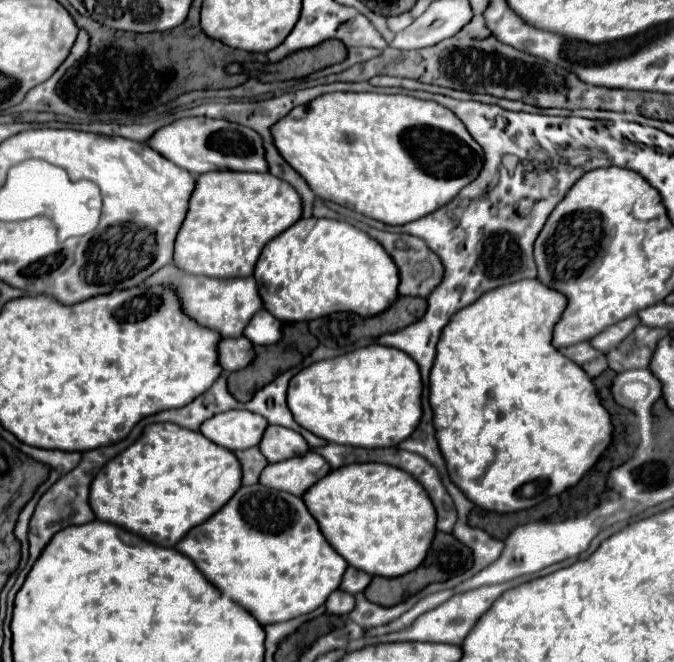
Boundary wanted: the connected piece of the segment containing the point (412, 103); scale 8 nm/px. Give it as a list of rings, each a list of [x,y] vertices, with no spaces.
[[[335,92],[319,96],[307,106],[293,108],[281,122],[277,122],[273,126],[273,138],[283,158],[307,180],[309,188],[319,198],[341,204],[389,226],[419,220],[449,204],[461,188],[479,176],[485,160],[483,148],[449,108],[403,94]]]

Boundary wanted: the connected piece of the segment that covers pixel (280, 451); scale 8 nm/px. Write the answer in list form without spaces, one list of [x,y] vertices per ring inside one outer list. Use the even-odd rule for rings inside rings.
[[[269,426],[259,444],[259,450],[269,462],[281,462],[289,456],[303,456],[309,452],[309,444],[301,434],[283,426]]]

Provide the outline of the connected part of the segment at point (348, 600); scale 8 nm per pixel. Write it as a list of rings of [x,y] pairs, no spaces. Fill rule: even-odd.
[[[335,590],[329,600],[327,600],[327,610],[333,612],[333,614],[339,614],[339,616],[345,616],[349,614],[353,608],[355,608],[355,598],[343,590]]]

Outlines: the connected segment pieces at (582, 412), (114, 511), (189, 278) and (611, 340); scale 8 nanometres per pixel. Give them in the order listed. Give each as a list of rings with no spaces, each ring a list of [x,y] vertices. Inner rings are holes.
[[[537,278],[521,280],[521,282],[513,282],[513,284],[507,284],[507,286],[501,286],[501,288],[495,288],[491,292],[483,294],[477,302],[473,302],[471,306],[465,306],[461,312],[457,312],[449,320],[449,324],[443,328],[441,340],[437,344],[437,358],[431,368],[431,378],[429,378],[431,380],[429,402],[433,408],[433,424],[437,430],[439,448],[447,460],[447,470],[449,470],[451,480],[465,492],[465,496],[469,496],[469,500],[473,500],[483,510],[519,512],[525,508],[533,508],[539,502],[565,492],[567,488],[575,486],[595,466],[595,462],[601,458],[605,448],[611,444],[611,438],[613,438],[611,416],[603,408],[593,380],[585,374],[585,370],[579,364],[575,364],[573,360],[563,356],[551,344],[553,328],[559,322],[565,306],[567,306],[567,296],[561,294],[559,290],[547,288]]]
[[[149,424],[141,438],[107,462],[91,484],[91,508],[103,522],[113,522],[157,546],[175,546],[189,528],[219,512],[241,488],[241,462],[201,432],[177,424]]]
[[[169,264],[167,268],[161,268],[155,272],[145,284],[173,284],[181,296],[185,312],[195,318],[201,326],[217,330],[223,338],[231,336],[243,336],[245,324],[253,318],[255,312],[263,308],[263,300],[259,296],[259,288],[253,276],[249,278],[209,278],[209,276],[193,276],[187,272],[181,272],[177,266]]]
[[[629,316],[627,320],[617,322],[617,324],[613,324],[611,328],[603,330],[599,336],[595,336],[595,338],[591,340],[591,344],[593,344],[597,350],[601,350],[601,352],[609,352],[609,350],[615,348],[623,338],[627,338],[639,324],[641,324],[639,316]]]

